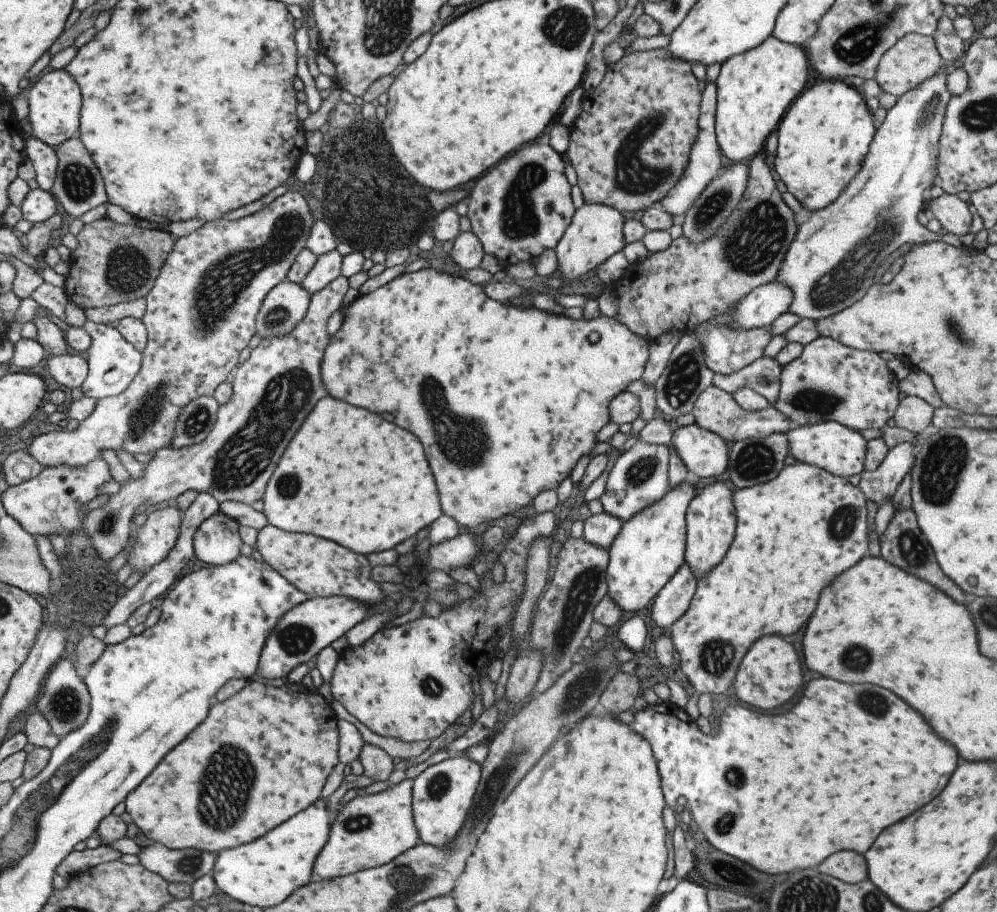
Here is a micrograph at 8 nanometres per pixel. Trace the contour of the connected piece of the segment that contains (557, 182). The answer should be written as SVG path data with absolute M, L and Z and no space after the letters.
M527 144L501 160L499 164L479 176L473 184L471 192L465 199L467 202L467 218L471 231L481 242L484 254L491 254L498 261L500 269L506 269L516 262L533 262L541 252L554 249L561 240L573 218L574 208L570 198L571 187L564 176L564 163L551 146Z

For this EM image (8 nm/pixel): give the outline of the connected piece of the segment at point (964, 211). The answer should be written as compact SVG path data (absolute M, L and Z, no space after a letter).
M943 193L941 196L925 204L925 208L931 211L941 228L955 236L965 236L971 226L971 212L966 202L956 195Z

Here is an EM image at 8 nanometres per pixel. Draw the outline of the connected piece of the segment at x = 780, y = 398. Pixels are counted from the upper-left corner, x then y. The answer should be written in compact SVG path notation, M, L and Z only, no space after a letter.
M818 337L802 346L798 358L782 367L779 376L779 391L773 408L787 416L787 420L797 426L816 424L822 421L834 421L850 430L877 428L886 426L898 406L898 380L887 370L887 364L880 354L867 350L855 350L831 338Z

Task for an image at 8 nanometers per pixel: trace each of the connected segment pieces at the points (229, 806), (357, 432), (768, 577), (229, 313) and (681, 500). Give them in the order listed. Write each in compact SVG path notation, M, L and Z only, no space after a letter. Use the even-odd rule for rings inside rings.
M255 680L247 681L247 685L243 688L243 692L239 692L237 696L229 698L223 704L215 703L211 708L211 716L175 750L167 756L159 767L149 776L131 795L126 799L126 811L131 815L136 826L143 832L147 838L153 840L154 843L160 843L171 849L197 848L206 852L218 854L223 850L237 848L241 844L254 842L278 828L283 822L287 822L297 816L299 812L303 812L311 804L315 804L319 800L319 796L323 796L323 788L327 788L327 780L331 780L331 772L335 772L335 768L339 768L339 732L337 732L337 716L331 708L331 700L327 700L327 696L323 696L323 692L308 689L301 683L285 683L280 688L263 684L263 682L255 682ZM215 766L217 766L217 792L225 792L225 796L239 796L239 798L217 798L217 792L211 792L211 796L215 794L215 798L209 798L209 780L213 784L213 776L215 776Z
M325 396L323 400L319 400L318 402L319 404L315 404L314 407L315 412L311 412L307 416L307 421L291 442L290 447L287 448L285 455L279 462L277 470L275 470L273 478L271 478L266 496L263 498L263 512L267 516L270 524L288 532L313 534L318 538L320 537L330 542L335 542L335 544L339 544L339 546L343 546L343 548L347 548L351 552L365 556L395 548L397 544L416 535L419 530L425 528L425 526L430 526L439 518L442 513L439 505L437 486L435 486L433 474L429 472L429 464L427 464L427 460L423 456L421 442L415 440L415 436L411 432L405 432L403 428L397 428L391 422L385 422L376 413L357 406L350 406L331 396Z
M798 462L791 466L783 466L777 476L764 484L752 485L743 489L736 489L733 492L733 506L735 506L735 532L727 552L717 566L713 566L707 574L703 574L696 582L696 588L687 606L687 610L669 626L669 637L674 647L675 665L689 681L691 688L695 690L695 694L728 694L731 691L731 684L735 678L735 672L747 653L752 643L765 634L775 634L776 636L791 636L795 634L805 620L809 618L811 612L815 609L819 592L843 570L851 568L853 564L857 564L864 555L867 554L867 512L864 495L859 491L858 487L851 486L844 477L834 476L829 472L816 468L815 466Z
M287 192L284 195L276 198L267 207L253 215L241 218L239 220L219 220L217 222L205 223L201 228L192 232L191 234L178 238L174 245L173 252L171 252L161 276L155 284L154 291L146 297L148 308L145 317L142 319L149 330L150 340L147 344L146 350L143 352L143 368L137 374L133 383L119 396L103 398L98 401L98 406L87 420L83 420L79 424L79 428L73 431L66 431L65 429L52 429L50 433L45 433L34 437L27 450L32 458L37 458L37 462L45 468L53 468L53 466L73 466L73 468L81 468L91 464L93 460L101 457L102 450L111 450L113 452L122 450L129 454L137 456L137 454L149 454L149 452L158 452L163 448L173 448L173 438L175 438L175 428L177 428L179 416L183 413L183 408L187 407L193 400L201 396L213 396L217 386L223 384L229 378L229 374L233 372L233 368L239 368L239 358L241 358L241 350L245 350L251 342L251 338L257 334L257 319L259 312L263 308L264 301L270 295L271 290L280 283L288 279L289 272L298 260L299 254L307 248L307 234L309 228L313 224L314 215L311 210L308 210L309 202L301 192Z
M681 482L677 488L669 488L661 500L622 522L621 530L608 548L605 570L606 596L621 612L637 612L647 606L683 564L685 514L689 502L696 496L693 490L691 484Z

